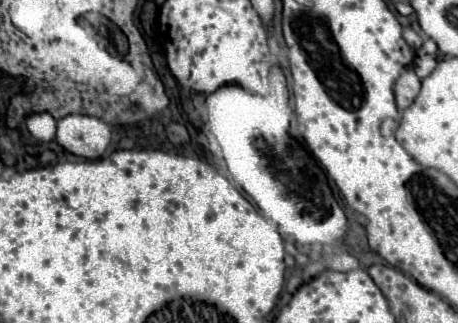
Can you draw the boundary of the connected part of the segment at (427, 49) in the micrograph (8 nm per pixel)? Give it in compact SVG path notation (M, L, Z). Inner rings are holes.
M425 39L425 41L423 41L423 45L415 51L413 71L415 71L421 79L423 79L423 77L427 77L427 75L435 69L435 65L437 65L439 57L441 57L441 53L439 53L439 49L435 47L435 41Z

